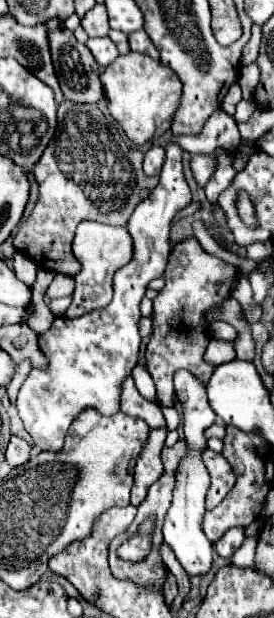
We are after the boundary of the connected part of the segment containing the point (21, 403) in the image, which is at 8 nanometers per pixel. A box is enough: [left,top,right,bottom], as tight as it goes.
[16,144,192,450]

